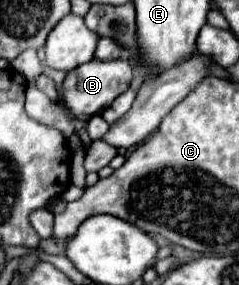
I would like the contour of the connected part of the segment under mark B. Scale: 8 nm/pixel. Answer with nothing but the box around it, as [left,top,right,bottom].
[63,59,133,121]

